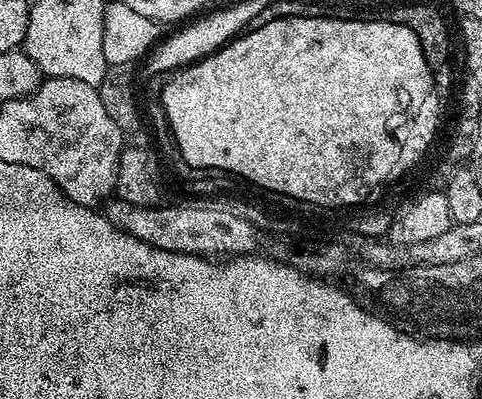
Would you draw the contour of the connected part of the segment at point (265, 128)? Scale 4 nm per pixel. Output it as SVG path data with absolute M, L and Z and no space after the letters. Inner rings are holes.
M282 17L243 32L227 45L175 72L170 82L162 89L160 105L165 109L169 132L179 145L180 156L192 166L211 166L225 163L223 174L231 169L248 171L249 177L266 177L268 185L288 185L288 193L314 193L314 201L354 201L354 193L362 193L362 185L372 185L381 177L386 168L394 165L396 144L395 121L404 111L409 111L426 94L426 73L430 68L424 59L420 39L407 27L393 19L370 21L345 21L338 17Z

